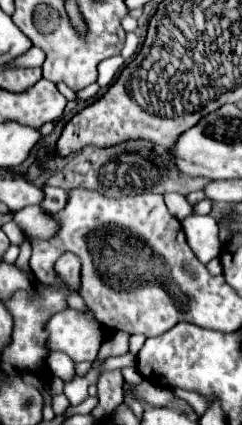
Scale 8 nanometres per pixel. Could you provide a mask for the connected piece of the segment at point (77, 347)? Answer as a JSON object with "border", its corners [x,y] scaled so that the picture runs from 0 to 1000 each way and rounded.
{"border":[[[256,732],[190,760],[198,774],[198,821],[281,831],[314,854],[388,849],[397,831],[430,802],[421,765],[388,741],[347,741],[322,732]]]}

